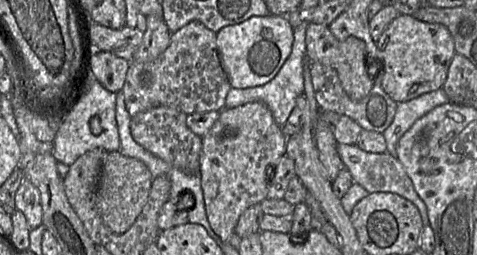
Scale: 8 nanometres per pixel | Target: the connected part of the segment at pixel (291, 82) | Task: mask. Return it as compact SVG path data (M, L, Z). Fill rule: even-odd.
M305 19L297 27L293 28L294 39L291 53L276 76L262 86L246 89L231 88L226 96L225 109L232 109L252 102L262 102L269 108L278 126L282 127L286 123L296 105L298 96L303 94L304 91L303 66L306 47L305 36L308 24L309 22Z

